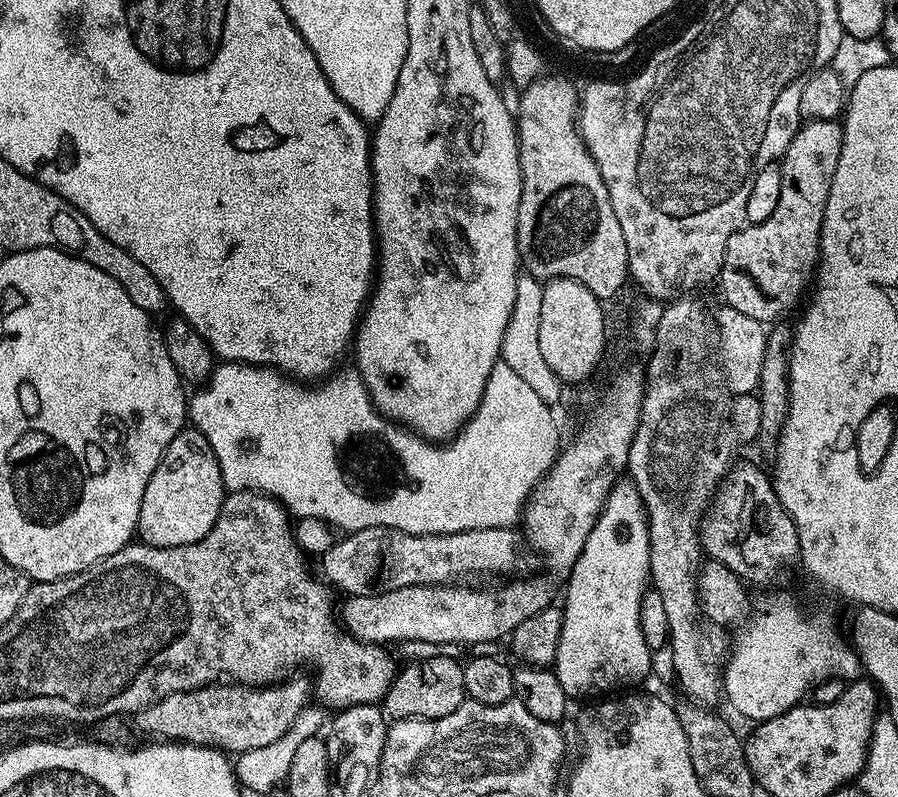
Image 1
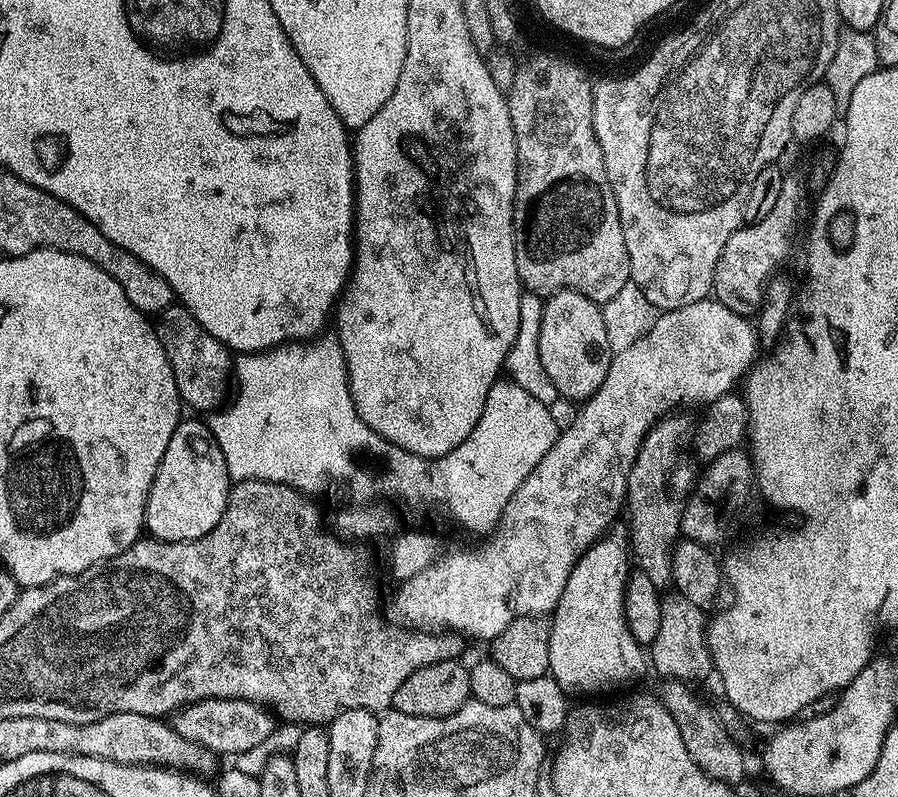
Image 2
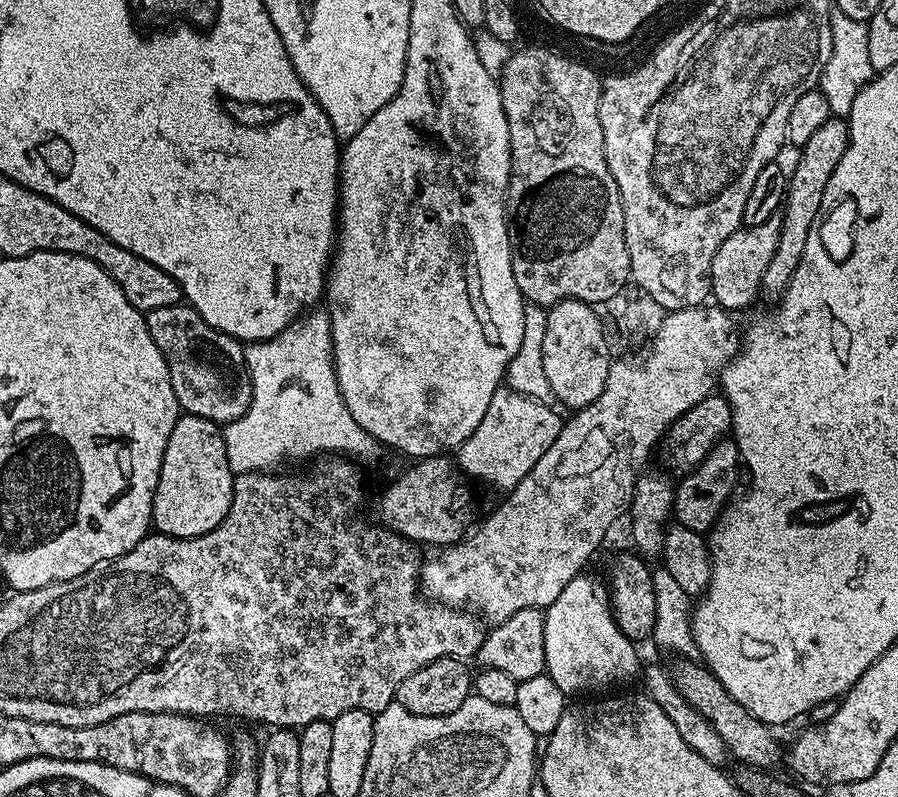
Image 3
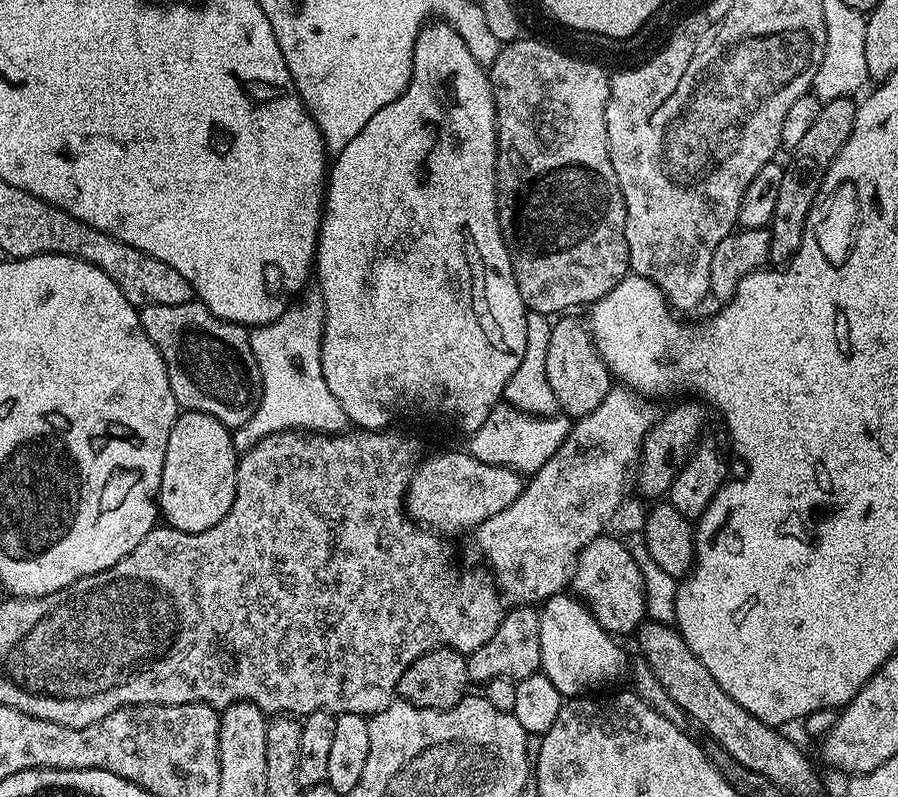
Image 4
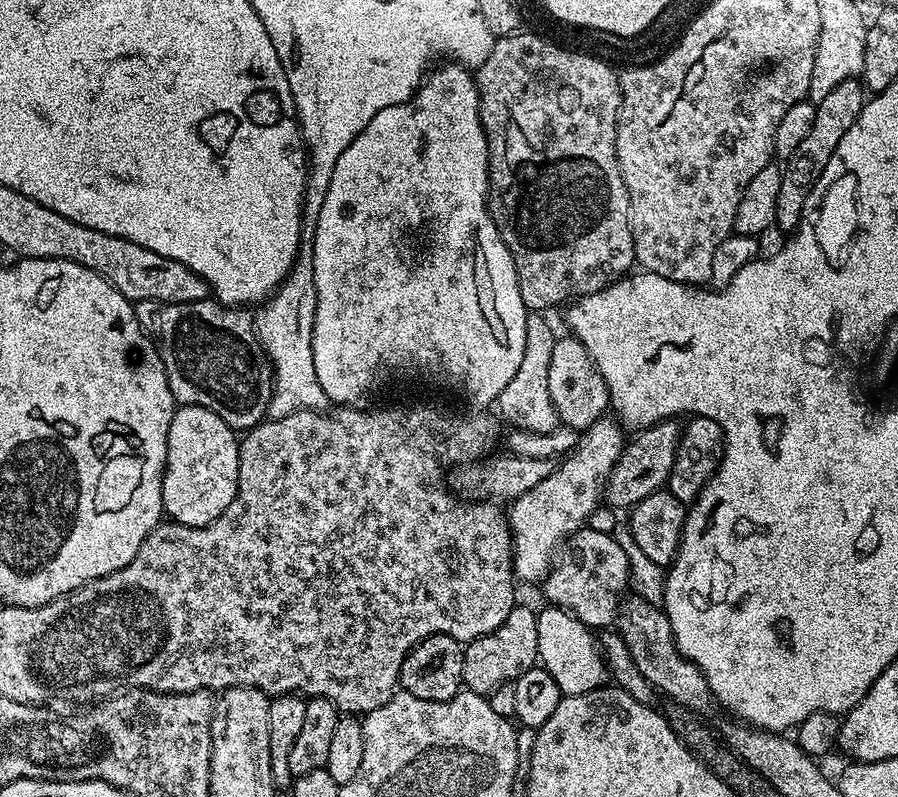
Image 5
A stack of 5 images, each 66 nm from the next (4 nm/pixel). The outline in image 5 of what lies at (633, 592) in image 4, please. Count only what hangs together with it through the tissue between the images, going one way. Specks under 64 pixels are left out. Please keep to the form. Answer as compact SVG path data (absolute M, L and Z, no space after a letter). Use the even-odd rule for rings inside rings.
M582 527L564 541L542 581L542 589L551 607L569 612L587 628L608 630L617 623L620 605L630 588L628 562L611 531L599 532L592 527Z

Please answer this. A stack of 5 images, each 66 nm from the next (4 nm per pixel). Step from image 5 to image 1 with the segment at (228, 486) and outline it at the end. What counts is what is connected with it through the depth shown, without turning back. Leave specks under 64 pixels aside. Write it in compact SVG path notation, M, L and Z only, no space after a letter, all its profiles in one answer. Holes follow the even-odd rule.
M185 426L166 446L146 490L142 510L138 510L136 536L155 548L186 546L206 538L224 504L226 489L210 444L197 428Z

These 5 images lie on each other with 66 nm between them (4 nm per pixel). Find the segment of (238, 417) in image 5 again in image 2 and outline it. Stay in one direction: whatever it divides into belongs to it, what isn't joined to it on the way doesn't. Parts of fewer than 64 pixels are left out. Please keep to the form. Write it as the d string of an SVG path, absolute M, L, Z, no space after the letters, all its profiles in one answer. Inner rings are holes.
M173 306L159 313L154 327L156 337L162 342L162 350L166 350L170 370L174 370L181 401L187 407L189 404L200 412L205 411L204 413L219 409L222 404L220 399L230 392L230 377L234 372L233 353L182 306Z

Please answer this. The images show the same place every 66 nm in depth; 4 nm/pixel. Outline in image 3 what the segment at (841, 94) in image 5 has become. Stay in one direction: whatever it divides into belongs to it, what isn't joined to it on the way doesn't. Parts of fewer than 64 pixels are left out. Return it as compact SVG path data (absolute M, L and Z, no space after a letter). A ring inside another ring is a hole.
M829 118L799 149L800 161L793 166L788 176L788 189L784 195L782 215L780 216L780 233L778 246L774 246L774 258L770 258L770 266L766 266L766 274L762 274L762 288L766 293L782 294L788 288L790 278L794 278L794 270L798 270L798 262L802 262L802 254L810 241L810 226L814 226L814 218L818 218L818 206L822 206L822 196L833 183L832 175L842 162L842 154L848 149L848 121L844 118Z

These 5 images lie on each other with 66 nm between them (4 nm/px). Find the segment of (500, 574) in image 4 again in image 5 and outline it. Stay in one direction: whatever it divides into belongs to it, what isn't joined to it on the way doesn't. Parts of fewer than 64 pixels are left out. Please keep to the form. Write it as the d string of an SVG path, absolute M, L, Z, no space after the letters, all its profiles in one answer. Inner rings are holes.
M605 418L594 422L579 433L575 448L555 465L553 473L548 478L543 479L524 496L511 501L509 508L512 509L507 509L506 515L508 528L512 531L512 570L517 581L525 580L528 584L539 585L548 575L554 557L564 541L591 521L588 519L595 514L596 507L602 504L604 484L608 481L610 470L624 452L626 436L623 434L625 435L621 425L615 419Z

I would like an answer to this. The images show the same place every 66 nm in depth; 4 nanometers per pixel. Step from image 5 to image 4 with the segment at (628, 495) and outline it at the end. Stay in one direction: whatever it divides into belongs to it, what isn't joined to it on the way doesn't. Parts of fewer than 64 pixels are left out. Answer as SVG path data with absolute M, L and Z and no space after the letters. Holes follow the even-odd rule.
M699 399L685 400L688 401L685 404L674 405L665 416L663 413L657 419L656 425L646 434L644 447L640 449L638 467L634 472L634 484L636 480L644 496L660 498L667 493L668 487L678 478L682 466L692 456L692 451L699 444L700 437L705 431L704 423L708 420L709 409Z

